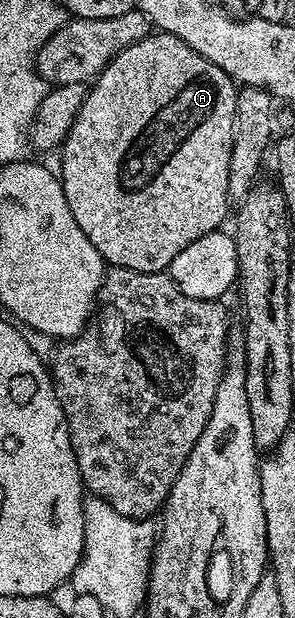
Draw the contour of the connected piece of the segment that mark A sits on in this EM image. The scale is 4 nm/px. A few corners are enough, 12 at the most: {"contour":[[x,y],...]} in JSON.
{"contour":[[160,31],[59,149],[110,266],[166,272],[231,208],[237,90]]}

